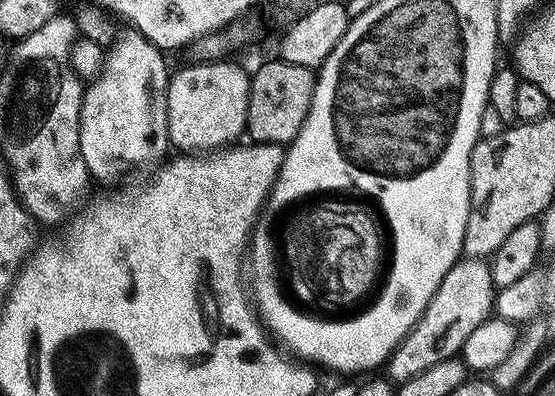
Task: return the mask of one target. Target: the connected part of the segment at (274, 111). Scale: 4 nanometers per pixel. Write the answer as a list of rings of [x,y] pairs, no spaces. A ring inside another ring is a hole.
[[[276,57],[260,65],[251,75],[251,92],[247,110],[246,134],[256,144],[278,143],[290,145],[306,121],[313,101],[315,75],[312,68],[293,65],[289,60]]]

